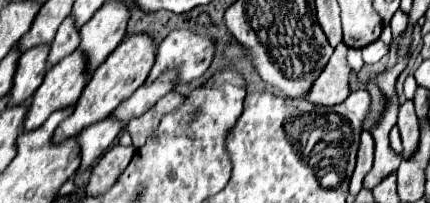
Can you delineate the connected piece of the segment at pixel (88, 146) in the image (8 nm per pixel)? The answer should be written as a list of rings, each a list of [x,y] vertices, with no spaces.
[[[109,116],[97,124],[87,126],[81,134],[79,134],[79,144],[81,144],[81,166],[77,172],[83,172],[91,166],[91,162],[95,158],[99,158],[111,144],[113,140],[119,136],[119,132],[125,128],[127,124]]]

